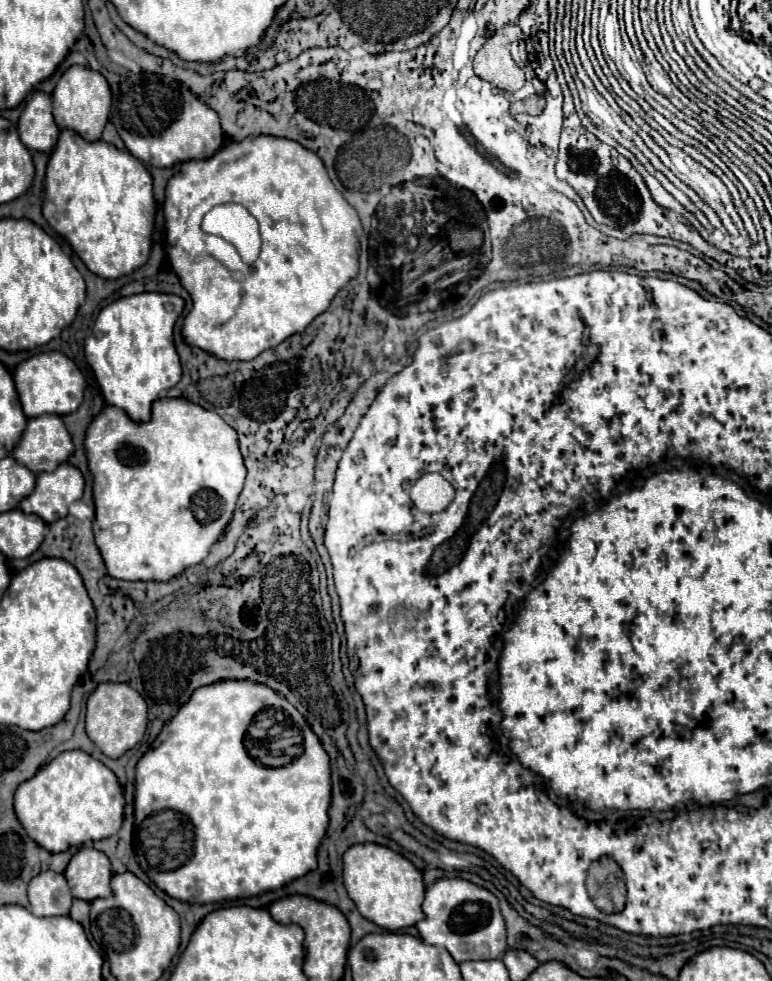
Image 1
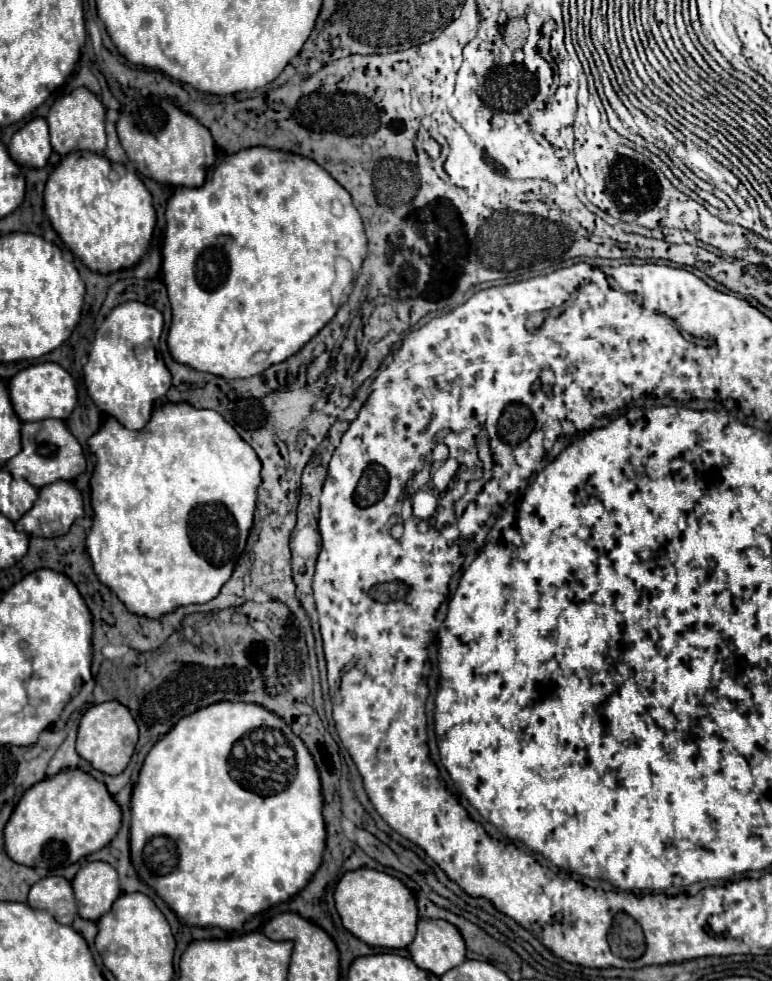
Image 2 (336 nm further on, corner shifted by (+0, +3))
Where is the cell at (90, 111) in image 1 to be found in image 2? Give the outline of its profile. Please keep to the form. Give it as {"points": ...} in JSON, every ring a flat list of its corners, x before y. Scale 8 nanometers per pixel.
{"points":[[78,87,72,93,60,97,50,107,50,113,46,117,50,127,50,143,56,153,66,155,70,151,92,151,102,155,106,147,106,131,104,131,104,119,106,109,100,103,100,99,86,87]]}

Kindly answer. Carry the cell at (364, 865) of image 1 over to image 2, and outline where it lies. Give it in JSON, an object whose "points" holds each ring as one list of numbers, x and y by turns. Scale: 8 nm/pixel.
{"points":[[360,867,346,871,336,885,336,909,342,917,342,923,358,939,370,947,400,949,408,947,416,935,418,907,410,889,396,877,376,871,370,867]]}

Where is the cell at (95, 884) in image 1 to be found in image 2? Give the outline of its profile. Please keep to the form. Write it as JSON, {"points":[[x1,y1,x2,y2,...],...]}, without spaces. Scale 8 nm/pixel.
{"points":[[90,861,82,865,72,879,78,915,90,921,100,919,120,895,118,873,104,861]]}

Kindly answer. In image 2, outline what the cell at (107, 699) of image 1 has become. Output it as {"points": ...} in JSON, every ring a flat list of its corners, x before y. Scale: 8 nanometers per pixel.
{"points":[[106,701,106,703,100,703,100,705,92,705,82,715,80,725,78,725,76,751,84,759,88,759,98,771,108,773,108,775,118,775,130,763,136,741,138,741,138,725,132,719,130,711,118,701]]}

